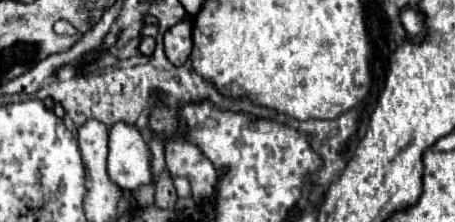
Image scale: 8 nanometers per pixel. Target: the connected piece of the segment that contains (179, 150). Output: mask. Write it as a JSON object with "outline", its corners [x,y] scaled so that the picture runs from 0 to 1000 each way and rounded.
{"outline":[[[400,622],[374,631],[365,658],[365,775],[382,793],[404,793],[422,829],[426,901],[462,892],[475,847],[475,766],[448,694]]]}

